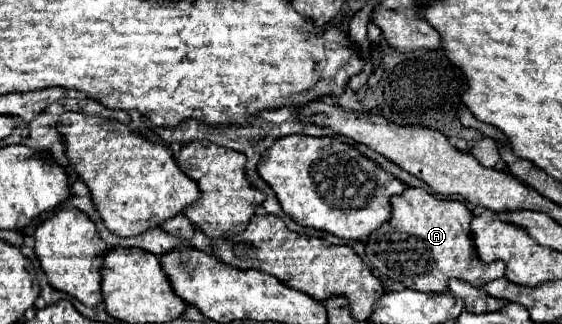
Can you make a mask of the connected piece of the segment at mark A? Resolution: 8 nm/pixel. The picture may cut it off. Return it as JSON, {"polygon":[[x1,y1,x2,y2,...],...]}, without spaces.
{"polygon":[[407,187,403,193,393,195,391,217,377,231,365,239,367,265,379,271,381,277,399,281,409,289,421,293,443,293,451,277,467,281,473,287,483,287,487,281,505,275,505,263,483,263,469,237,471,211,461,201,437,199,435,195]]}

